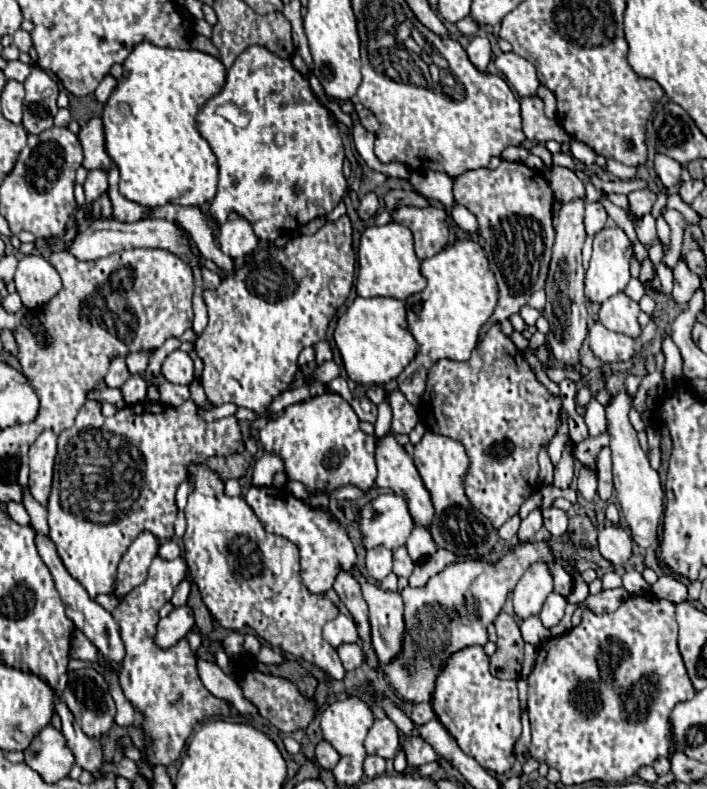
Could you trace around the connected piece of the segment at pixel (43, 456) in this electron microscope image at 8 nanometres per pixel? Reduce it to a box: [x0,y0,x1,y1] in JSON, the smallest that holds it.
[29,432,57,506]

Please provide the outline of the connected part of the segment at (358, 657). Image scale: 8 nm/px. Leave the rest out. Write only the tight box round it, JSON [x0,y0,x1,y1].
[337,644,363,670]

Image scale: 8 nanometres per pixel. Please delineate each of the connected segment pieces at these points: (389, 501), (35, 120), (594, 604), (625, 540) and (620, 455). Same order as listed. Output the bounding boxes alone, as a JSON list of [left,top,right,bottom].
[[359,494,415,550],[23,68,57,134],[585,588,629,614],[599,526,631,564],[607,392,663,548]]

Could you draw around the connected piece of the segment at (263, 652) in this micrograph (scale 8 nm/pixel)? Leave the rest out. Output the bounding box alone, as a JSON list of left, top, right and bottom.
[255,646,285,664]

